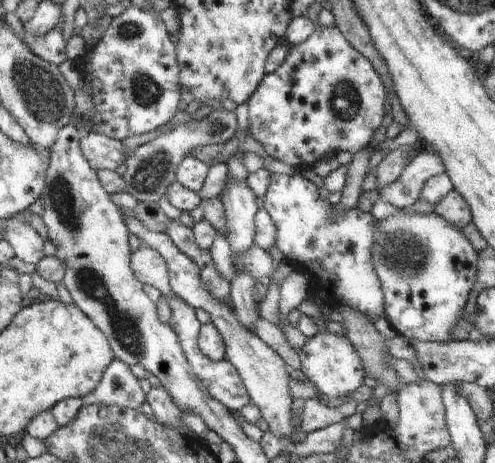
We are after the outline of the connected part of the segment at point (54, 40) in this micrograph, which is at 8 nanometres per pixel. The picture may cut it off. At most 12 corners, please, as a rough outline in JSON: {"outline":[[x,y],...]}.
{"outline":[[60,27],[40,36],[26,31],[30,52],[57,67],[67,59]]}

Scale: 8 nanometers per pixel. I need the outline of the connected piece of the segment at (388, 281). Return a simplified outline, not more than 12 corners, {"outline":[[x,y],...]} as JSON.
{"outline":[[378,220],[371,263],[408,341],[452,341],[477,281],[461,228]]}

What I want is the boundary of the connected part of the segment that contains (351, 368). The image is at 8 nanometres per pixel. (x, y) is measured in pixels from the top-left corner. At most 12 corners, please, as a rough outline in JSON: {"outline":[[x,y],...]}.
{"outline":[[319,332],[301,371],[333,407],[366,377],[345,335]]}

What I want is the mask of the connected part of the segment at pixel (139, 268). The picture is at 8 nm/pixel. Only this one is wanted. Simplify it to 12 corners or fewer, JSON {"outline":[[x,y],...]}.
{"outline":[[155,249],[132,253],[131,269],[143,285],[172,296],[166,261]]}

